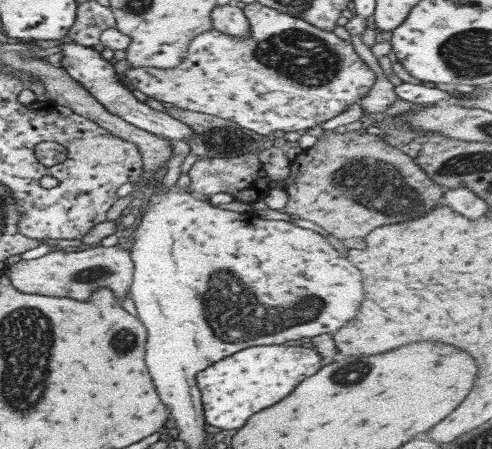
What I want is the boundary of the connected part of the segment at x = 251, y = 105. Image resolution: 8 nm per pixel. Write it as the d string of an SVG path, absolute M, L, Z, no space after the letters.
M257 1L240 6L249 23L247 36L235 38L211 28L193 37L187 44L185 58L177 66L167 70L151 66L128 68L122 75L123 80L153 100L173 104L181 110L217 116L263 136L271 135L275 130L283 133L314 132L321 123L358 102L373 85L375 74L355 54L351 42Z

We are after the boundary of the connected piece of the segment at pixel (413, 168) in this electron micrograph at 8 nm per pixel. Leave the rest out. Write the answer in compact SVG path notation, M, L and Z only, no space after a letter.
M364 126L358 130L347 128L345 133L330 135L316 133L316 143L301 150L290 161L290 176L286 180L287 202L285 212L292 218L301 218L303 222L313 222L334 236L347 249L359 250L365 246L363 236L367 236L377 226L397 224L423 216L425 212L439 206L443 198L444 187L435 184L413 159L395 148L381 136L364 132Z

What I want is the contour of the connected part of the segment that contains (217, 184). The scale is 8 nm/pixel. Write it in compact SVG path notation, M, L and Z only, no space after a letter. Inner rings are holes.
M253 153L241 154L225 158L206 158L195 161L188 170L189 180L191 180L190 190L205 196L216 192L226 192L233 196L235 200L241 202L252 202L263 198L270 190L269 178L264 172L258 156Z

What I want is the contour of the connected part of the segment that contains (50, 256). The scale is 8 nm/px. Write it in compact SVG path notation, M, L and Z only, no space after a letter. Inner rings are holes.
M97 244L82 247L79 251L51 250L35 259L20 259L16 264L7 265L5 274L11 285L23 294L73 298L85 302L97 288L109 288L120 304L129 295L132 272L133 263L126 248L122 249L117 244L109 247Z

